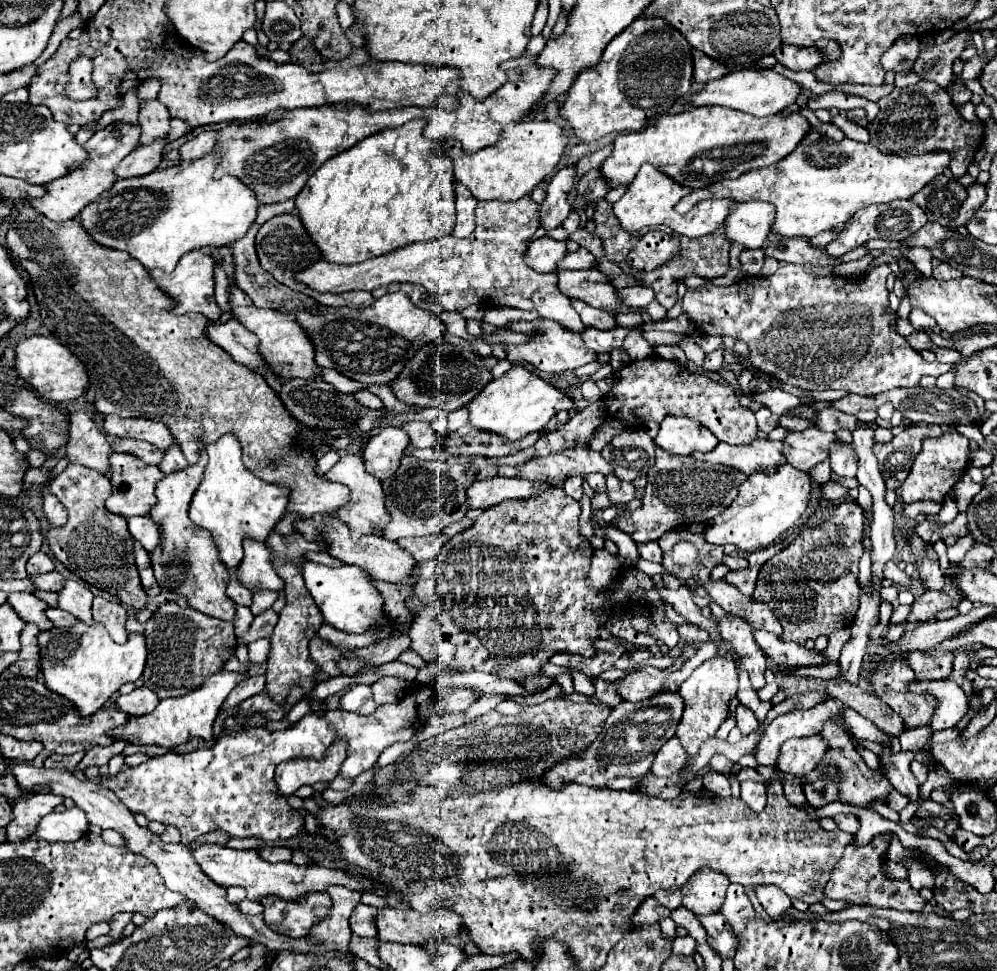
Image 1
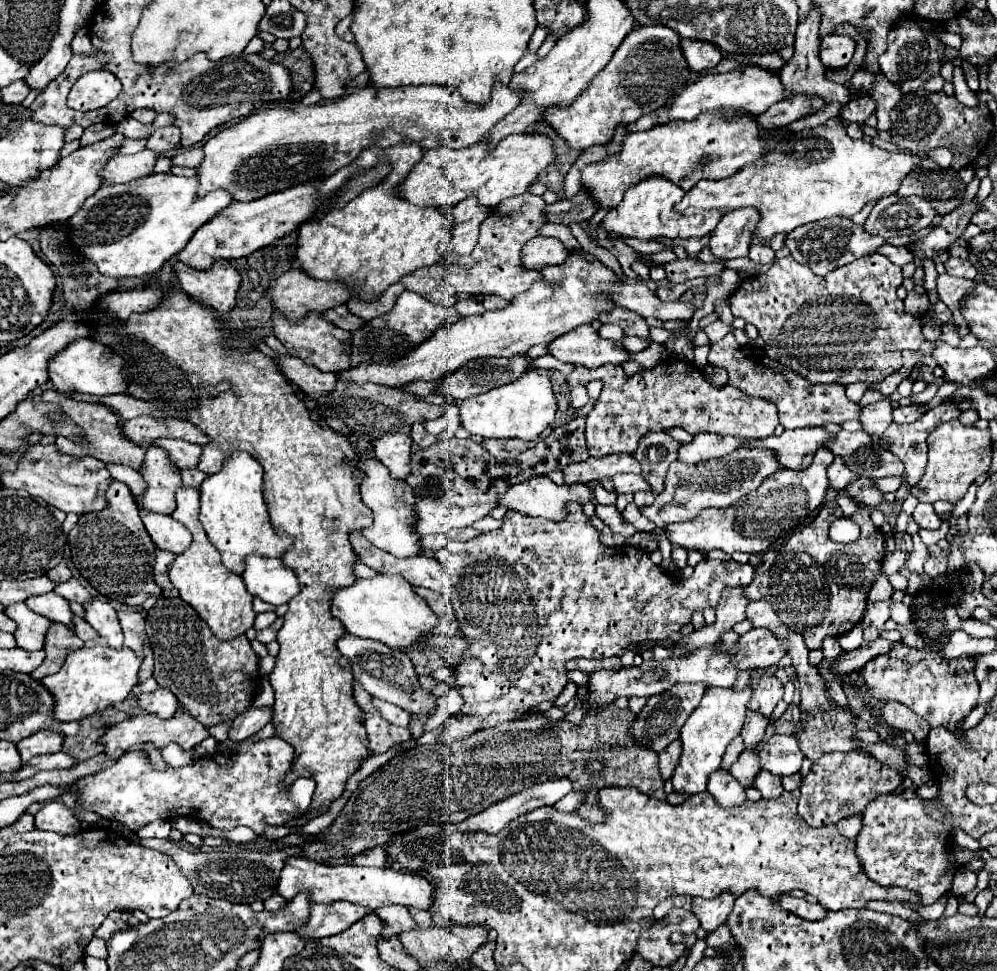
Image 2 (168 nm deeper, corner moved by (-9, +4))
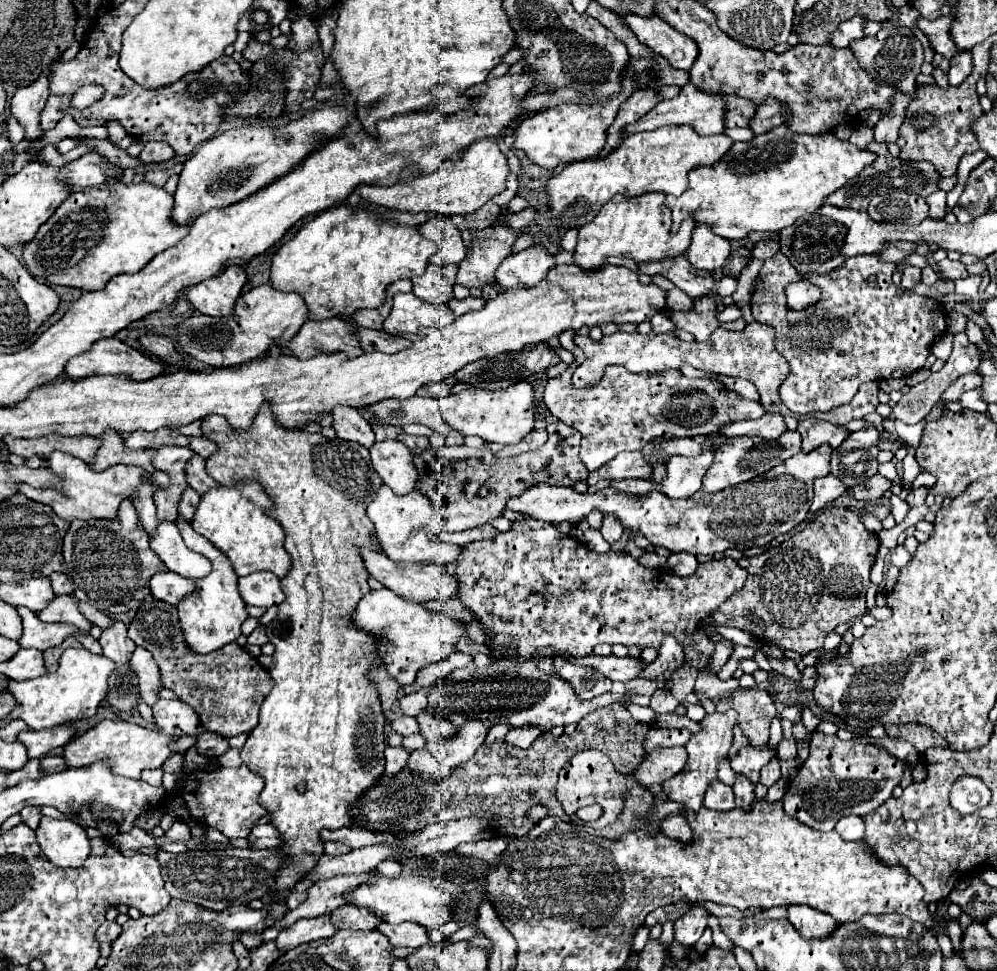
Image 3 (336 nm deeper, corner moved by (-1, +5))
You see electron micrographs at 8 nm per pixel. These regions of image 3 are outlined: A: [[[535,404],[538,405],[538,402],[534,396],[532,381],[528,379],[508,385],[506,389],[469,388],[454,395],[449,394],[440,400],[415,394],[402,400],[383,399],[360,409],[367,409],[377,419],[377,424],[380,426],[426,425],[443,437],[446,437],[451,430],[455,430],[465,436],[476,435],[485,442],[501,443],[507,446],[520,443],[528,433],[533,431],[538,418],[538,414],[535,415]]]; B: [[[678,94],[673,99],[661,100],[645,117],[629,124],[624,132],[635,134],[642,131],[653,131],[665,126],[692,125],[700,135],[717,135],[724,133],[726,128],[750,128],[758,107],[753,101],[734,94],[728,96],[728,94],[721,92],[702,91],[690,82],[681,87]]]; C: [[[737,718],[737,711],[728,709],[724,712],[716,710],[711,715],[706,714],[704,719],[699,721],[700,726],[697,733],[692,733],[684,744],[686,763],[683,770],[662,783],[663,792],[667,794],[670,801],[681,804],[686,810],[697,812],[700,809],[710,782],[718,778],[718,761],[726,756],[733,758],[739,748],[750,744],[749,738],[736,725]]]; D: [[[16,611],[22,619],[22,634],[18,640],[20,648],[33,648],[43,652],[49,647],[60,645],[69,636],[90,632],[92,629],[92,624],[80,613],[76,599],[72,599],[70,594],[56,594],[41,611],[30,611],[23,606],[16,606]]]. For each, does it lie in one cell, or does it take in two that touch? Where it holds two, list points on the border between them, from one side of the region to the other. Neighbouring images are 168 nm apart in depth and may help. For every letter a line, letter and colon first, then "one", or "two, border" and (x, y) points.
A: two, border (439, 400), (441, 416), (451, 429)
B: two, border (728, 96), (726, 98), (727, 114), (724, 117), (726, 127)
C: two, border (735, 725), (731, 729), (732, 740), (727, 751), (728, 755)
D: two, border (36, 612), (35, 614), (40, 620), (65, 622), (72, 624), (80, 631)

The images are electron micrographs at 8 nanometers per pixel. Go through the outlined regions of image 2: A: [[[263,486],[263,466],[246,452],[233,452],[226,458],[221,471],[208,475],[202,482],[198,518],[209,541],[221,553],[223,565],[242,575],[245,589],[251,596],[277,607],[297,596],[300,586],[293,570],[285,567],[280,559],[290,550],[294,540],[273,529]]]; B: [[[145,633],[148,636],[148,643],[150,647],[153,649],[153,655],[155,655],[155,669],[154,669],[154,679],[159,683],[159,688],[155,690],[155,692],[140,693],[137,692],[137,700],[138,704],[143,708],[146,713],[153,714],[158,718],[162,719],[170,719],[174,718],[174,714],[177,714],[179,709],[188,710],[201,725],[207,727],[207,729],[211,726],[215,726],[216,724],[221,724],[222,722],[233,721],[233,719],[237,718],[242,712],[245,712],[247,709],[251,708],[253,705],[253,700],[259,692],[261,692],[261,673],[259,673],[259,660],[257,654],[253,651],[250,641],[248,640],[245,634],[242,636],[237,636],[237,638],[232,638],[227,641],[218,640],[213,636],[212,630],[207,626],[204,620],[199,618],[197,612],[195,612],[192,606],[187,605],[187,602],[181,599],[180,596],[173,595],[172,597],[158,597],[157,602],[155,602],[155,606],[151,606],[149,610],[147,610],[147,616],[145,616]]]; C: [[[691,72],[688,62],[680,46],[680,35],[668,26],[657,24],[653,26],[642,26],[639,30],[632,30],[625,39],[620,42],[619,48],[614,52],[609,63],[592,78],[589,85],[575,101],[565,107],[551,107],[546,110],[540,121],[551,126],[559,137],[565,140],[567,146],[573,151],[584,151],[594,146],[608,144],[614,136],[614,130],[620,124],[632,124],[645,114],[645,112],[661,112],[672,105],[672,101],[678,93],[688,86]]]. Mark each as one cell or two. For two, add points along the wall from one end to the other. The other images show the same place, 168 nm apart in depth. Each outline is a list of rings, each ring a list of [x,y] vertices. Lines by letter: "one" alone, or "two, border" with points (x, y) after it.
A: two, border (279, 559), (272, 556), (251, 554), (245, 560), (242, 575)
B: two, border (160, 687), (168, 689), (183, 707)
C: one

